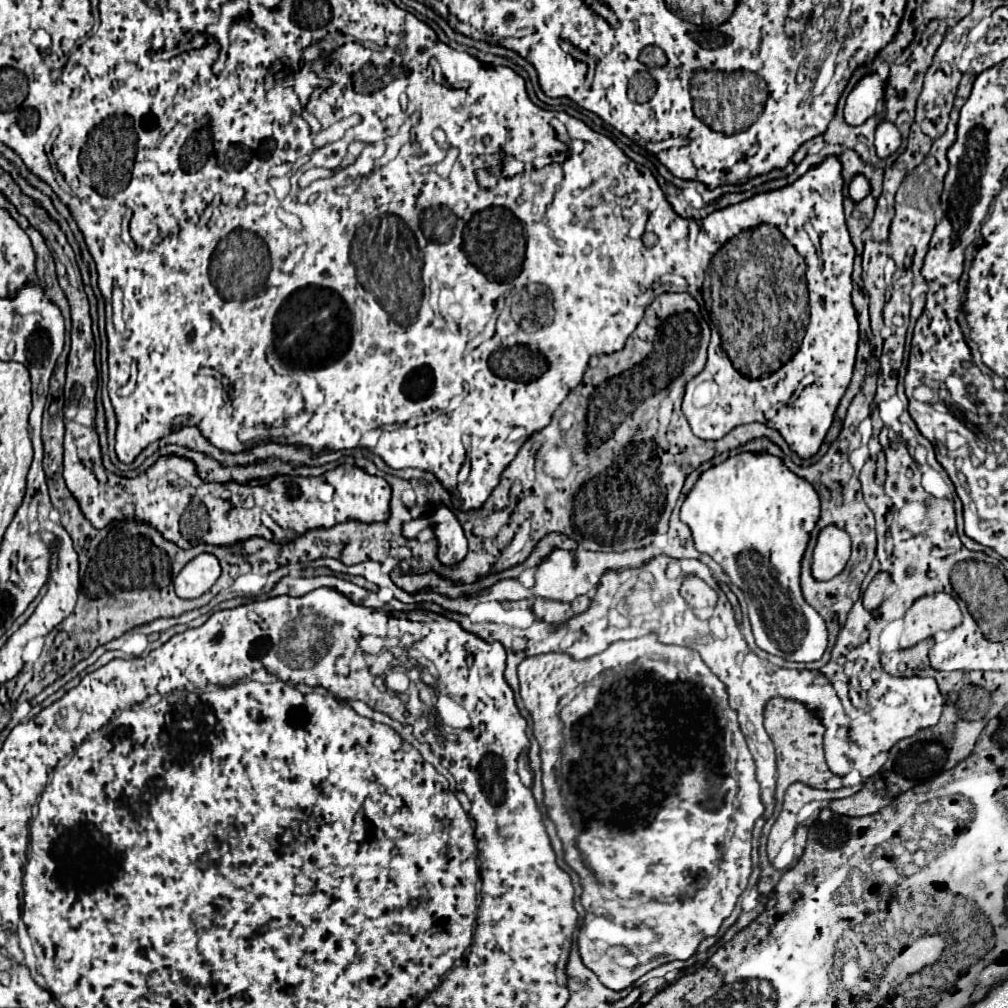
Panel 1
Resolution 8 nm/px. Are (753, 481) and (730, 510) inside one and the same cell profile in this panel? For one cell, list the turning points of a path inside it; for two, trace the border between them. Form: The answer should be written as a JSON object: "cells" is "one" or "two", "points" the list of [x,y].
{"cells":"one","points":[[743,495]]}

